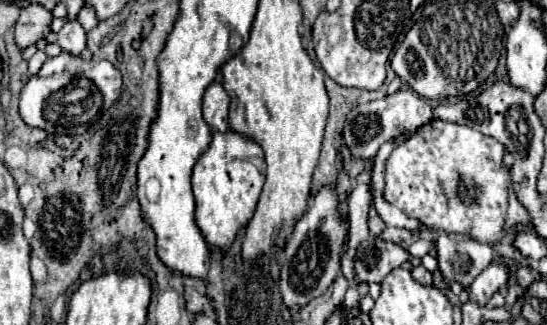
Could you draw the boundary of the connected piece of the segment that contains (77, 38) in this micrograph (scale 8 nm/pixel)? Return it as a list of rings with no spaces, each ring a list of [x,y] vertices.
[[[71,20],[71,22],[65,22],[65,26],[57,34],[57,44],[61,46],[61,50],[65,50],[65,52],[69,52],[73,56],[79,56],[87,46],[85,36],[87,34],[81,28],[81,24],[77,20]]]

